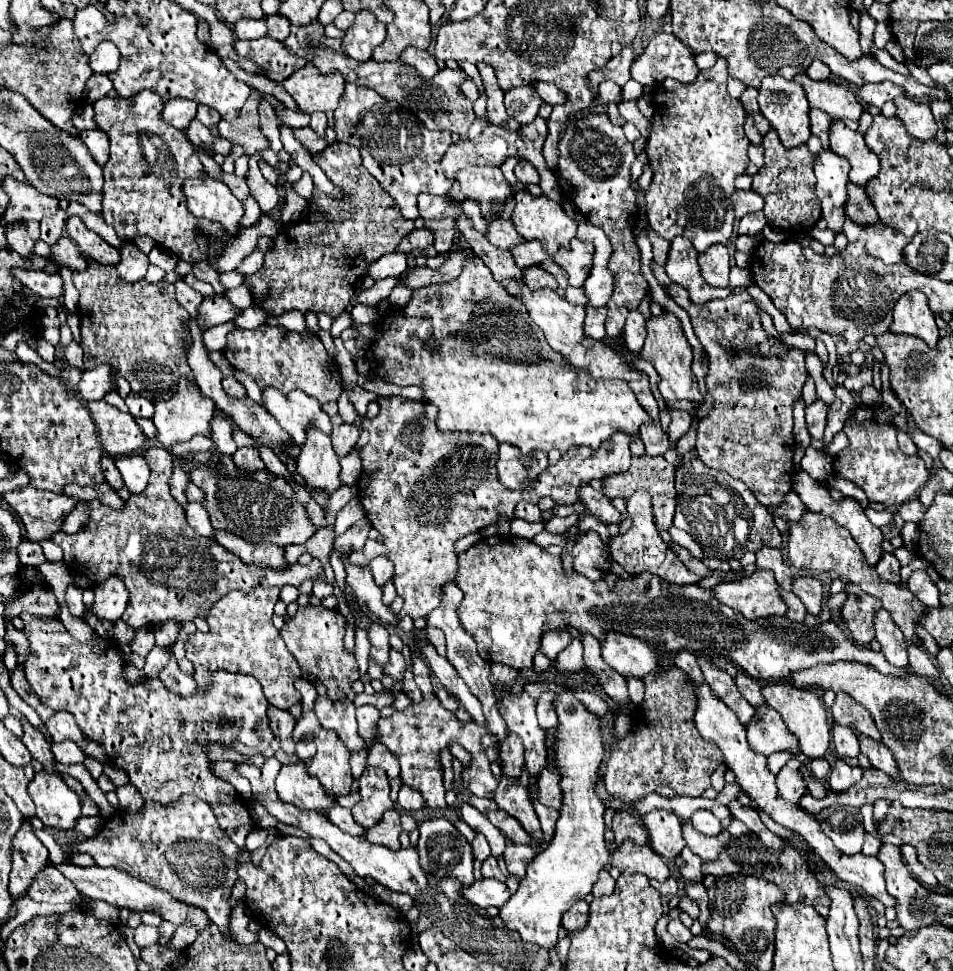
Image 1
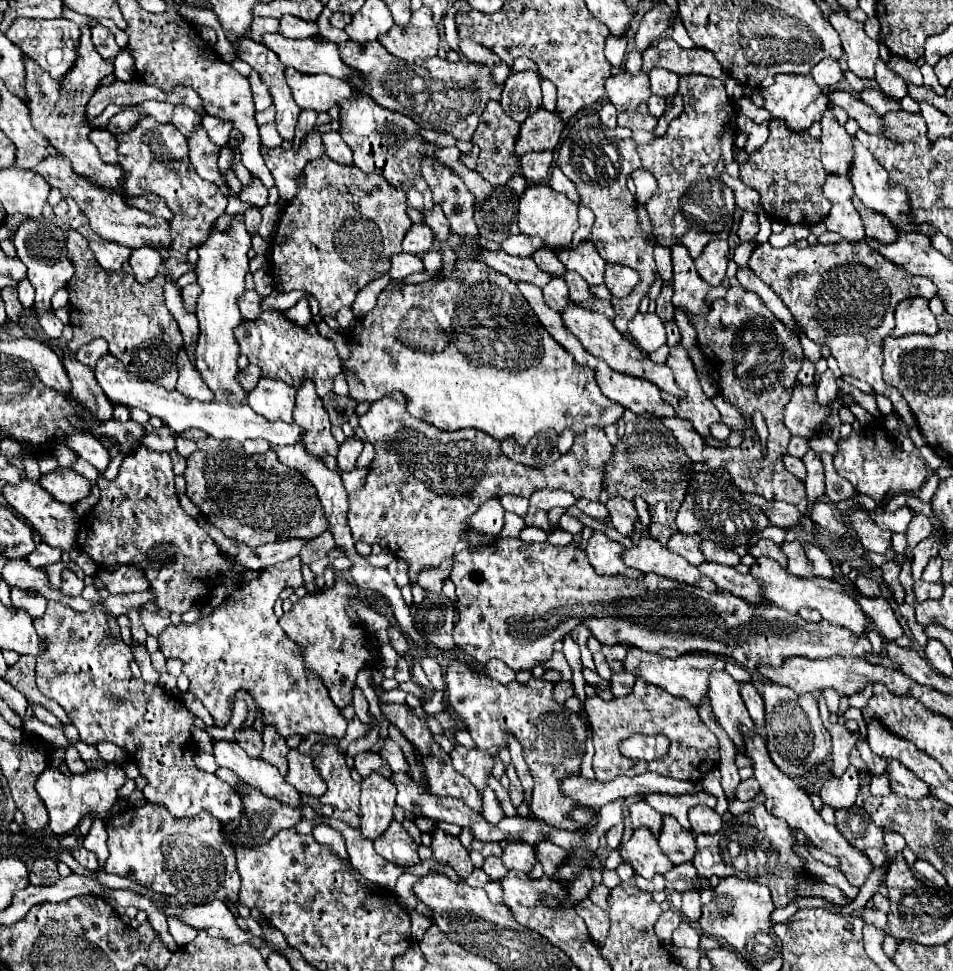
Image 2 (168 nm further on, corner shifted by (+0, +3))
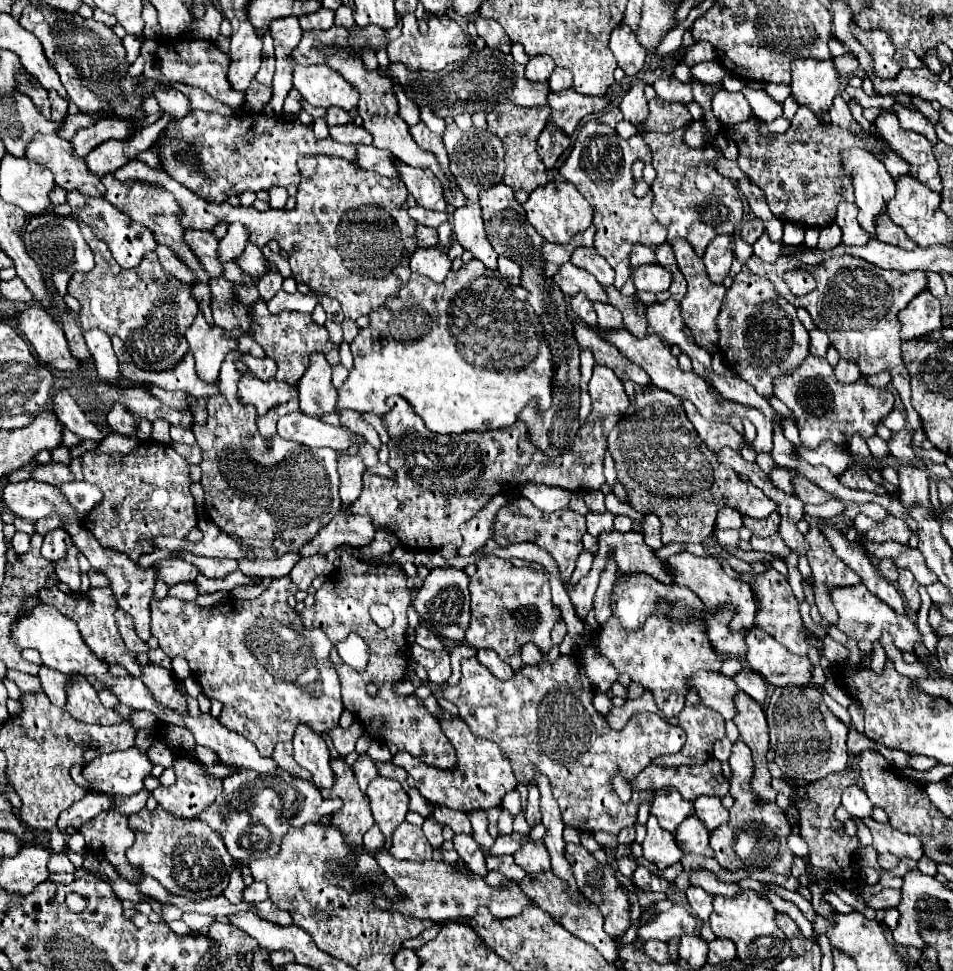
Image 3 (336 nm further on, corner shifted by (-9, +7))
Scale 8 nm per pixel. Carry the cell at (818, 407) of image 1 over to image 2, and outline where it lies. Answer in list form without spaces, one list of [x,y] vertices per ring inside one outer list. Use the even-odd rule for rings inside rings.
[[[827,369],[821,377],[819,377],[819,385],[817,385],[817,399],[821,399],[821,403],[831,403],[837,397],[837,379],[835,375]]]

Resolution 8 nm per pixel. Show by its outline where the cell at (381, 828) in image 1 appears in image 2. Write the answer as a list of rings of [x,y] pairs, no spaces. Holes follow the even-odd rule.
[[[393,821],[389,825],[389,829],[381,835],[381,839],[375,841],[375,851],[399,867],[421,863],[415,841],[405,831],[405,827],[397,821]]]

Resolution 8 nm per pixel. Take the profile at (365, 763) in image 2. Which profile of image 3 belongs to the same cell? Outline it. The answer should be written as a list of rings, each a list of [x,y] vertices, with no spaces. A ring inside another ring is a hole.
[[[362,753],[362,755],[358,757],[358,761],[352,765],[352,769],[354,769],[354,775],[356,775],[358,785],[360,785],[360,789],[362,789],[362,791],[366,791],[368,783],[370,783],[372,779],[376,779],[376,777],[378,777],[376,761],[374,761],[368,753]]]

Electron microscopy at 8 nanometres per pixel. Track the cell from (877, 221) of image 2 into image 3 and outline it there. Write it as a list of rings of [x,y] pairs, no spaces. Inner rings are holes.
[[[886,213],[878,215],[878,219],[876,219],[876,237],[878,237],[880,241],[894,243],[894,245],[904,247],[904,249],[914,249],[914,247],[916,247],[916,243],[910,241],[910,237],[908,237],[900,227],[896,227],[896,225],[888,219]]]

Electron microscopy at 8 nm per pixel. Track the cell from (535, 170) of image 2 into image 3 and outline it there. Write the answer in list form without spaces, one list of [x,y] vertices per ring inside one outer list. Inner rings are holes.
[[[548,125],[542,133],[540,133],[540,139],[538,139],[538,155],[540,159],[544,161],[546,169],[552,171],[558,157],[564,153],[564,149],[570,145],[570,137],[564,135],[558,127],[554,125]]]

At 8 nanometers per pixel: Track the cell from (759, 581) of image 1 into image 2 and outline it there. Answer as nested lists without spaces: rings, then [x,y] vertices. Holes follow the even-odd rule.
[[[759,557],[757,563],[751,567],[751,573],[757,575],[763,581],[763,595],[775,607],[787,609],[789,613],[797,613],[803,607],[817,609],[823,615],[825,621],[829,621],[833,625],[839,625],[839,627],[845,627],[845,629],[849,629],[857,637],[865,635],[869,619],[863,613],[861,605],[851,597],[847,585],[843,585],[841,581],[821,579],[821,577],[817,577],[817,579],[803,579],[803,577],[797,577],[797,575],[789,573],[787,569],[779,567],[777,561],[767,559],[767,557]]]

